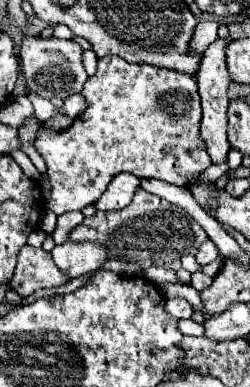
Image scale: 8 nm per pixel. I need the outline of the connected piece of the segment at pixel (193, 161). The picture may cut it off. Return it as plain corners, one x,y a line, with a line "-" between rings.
104,56
98,58
98,72
96,76
88,78
82,96
86,98
88,108
78,118
74,118
70,128
50,130
46,124
40,124
36,132
34,148
48,166
48,180
52,186
52,194
46,206
56,216
94,204
102,196
110,180
120,172
186,186
192,178
200,176
212,164
198,134
202,108
196,74
184,74
150,64
130,64
120,56

